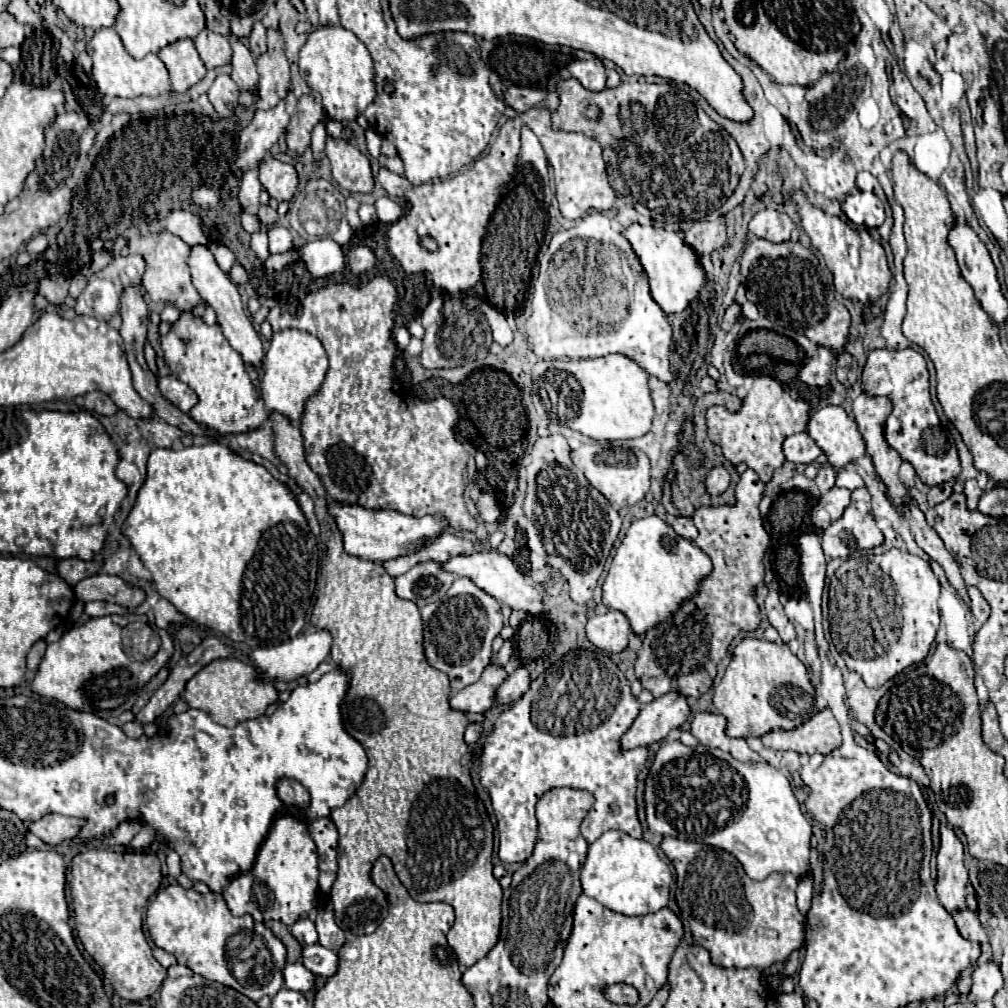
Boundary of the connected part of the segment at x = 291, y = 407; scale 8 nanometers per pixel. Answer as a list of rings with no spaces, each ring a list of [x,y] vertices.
[[[297,328],[273,332],[271,346],[267,350],[265,370],[261,374],[261,396],[265,406],[269,410],[285,414],[291,422],[299,424],[305,400],[319,390],[325,372],[327,372],[327,354],[317,336]]]

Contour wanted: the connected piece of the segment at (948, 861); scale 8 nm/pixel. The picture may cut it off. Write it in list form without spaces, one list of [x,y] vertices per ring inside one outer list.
[[[941,826],[941,848],[937,852],[937,896],[947,912],[957,912],[967,908],[965,888],[967,888],[967,868],[963,866],[963,844],[955,832]]]

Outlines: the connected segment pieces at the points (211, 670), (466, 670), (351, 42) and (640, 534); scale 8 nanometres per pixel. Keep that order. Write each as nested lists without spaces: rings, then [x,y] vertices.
[[[235,658],[213,660],[201,672],[197,672],[185,686],[183,698],[191,708],[203,710],[211,716],[213,722],[233,728],[243,720],[261,716],[269,704],[277,700],[279,692],[271,682],[263,682],[257,678],[257,670],[251,664],[245,664]]]
[[[457,578],[439,606],[427,604],[421,608],[425,656],[431,666],[445,672],[451,680],[451,690],[457,692],[473,684],[493,658],[491,642],[503,628],[501,604],[485,590],[477,588],[469,578]]]
[[[343,26],[317,28],[315,32],[309,34],[305,48],[301,48],[299,62],[301,62],[301,76],[305,76],[305,82],[311,84],[313,92],[319,92],[323,96],[325,116],[337,118],[341,122],[351,122],[367,108],[367,104],[375,100],[377,92],[375,92],[373,58],[367,46],[351,30],[345,30]]]
[[[647,516],[635,520],[629,526],[621,546],[617,548],[603,582],[603,604],[623,612],[629,618],[631,630],[635,634],[645,634],[649,628],[657,626],[659,622],[671,620],[673,612],[681,606],[683,600],[691,598],[697,592],[699,580],[705,578],[709,572],[711,572],[711,558],[705,552],[701,552],[701,548],[697,548],[691,540],[677,536],[677,532],[659,516]]]

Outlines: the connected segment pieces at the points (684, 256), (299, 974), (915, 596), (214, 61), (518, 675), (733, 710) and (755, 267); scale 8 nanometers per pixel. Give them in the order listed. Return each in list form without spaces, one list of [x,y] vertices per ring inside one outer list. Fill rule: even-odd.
[[[633,224],[625,230],[623,236],[631,242],[635,254],[639,256],[639,260],[649,276],[653,300],[661,306],[661,310],[665,314],[683,312],[699,296],[701,288],[707,284],[707,276],[699,262],[699,254],[693,252],[693,248],[689,244],[685,244],[683,236],[679,232],[669,232],[665,228]]]
[[[289,962],[289,964],[285,964],[283,976],[285,976],[285,986],[289,990],[297,990],[297,992],[311,990],[313,982],[315,982],[313,972],[309,972],[301,962]]]
[[[895,548],[895,550],[889,550],[889,552],[879,554],[879,556],[873,553],[873,549],[868,550],[866,553],[867,554],[863,554],[863,556],[859,556],[859,558],[849,558],[849,560],[835,572],[835,576],[831,578],[831,584],[829,584],[831,640],[833,640],[835,648],[837,648],[837,652],[843,656],[847,668],[859,672],[861,678],[863,678],[863,682],[865,682],[869,688],[879,688],[879,686],[883,686],[887,680],[891,680],[895,674],[899,674],[901,670],[905,670],[905,668],[911,666],[911,664],[921,662],[921,660],[929,654],[929,648],[931,648],[931,644],[933,644],[933,640],[935,640],[935,634],[937,634],[937,630],[939,630],[939,606],[937,606],[937,600],[939,600],[939,580],[937,580],[937,576],[933,574],[929,562],[925,562],[925,560],[921,560],[919,556],[913,556],[913,554],[909,554],[909,552],[901,552],[901,550]],[[897,594],[901,596],[901,624],[899,624],[901,636],[899,636],[899,628],[897,628]]]
[[[201,30],[199,36],[195,38],[195,48],[197,48],[203,64],[209,70],[231,62],[229,40],[225,36],[221,36],[221,34],[215,34],[215,32],[209,32],[209,30]]]
[[[517,666],[517,670],[509,674],[507,680],[499,686],[497,704],[511,704],[519,700],[529,690],[529,684],[531,684],[531,676],[527,666]]]
[[[743,638],[735,650],[733,658],[725,670],[723,680],[715,688],[713,694],[713,704],[719,714],[727,718],[727,734],[735,738],[759,738],[771,730],[793,730],[797,728],[803,718],[801,712],[805,710],[805,704],[811,704],[811,712],[815,712],[815,688],[811,684],[809,672],[805,664],[789,650],[787,644],[777,644],[777,642],[767,642],[759,638]]]
[[[753,238],[741,256],[741,284],[747,288],[747,300],[753,302],[767,320],[805,334],[817,346],[827,346],[839,354],[849,338],[849,310],[835,300],[833,292],[825,292],[817,268],[819,262],[815,254],[799,242],[773,244]]]

